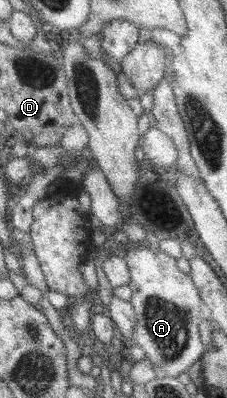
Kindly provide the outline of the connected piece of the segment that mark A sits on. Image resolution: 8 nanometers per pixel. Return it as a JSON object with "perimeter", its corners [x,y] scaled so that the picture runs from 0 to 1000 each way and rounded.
{"perimeter":[[[661,621],[537,636],[568,668],[568,759],[599,799],[568,864],[617,872],[661,912],[705,922],[740,947],[784,950],[890,899],[903,877],[877,832],[907,776],[877,726],[833,688],[775,668],[767,643]]]}

